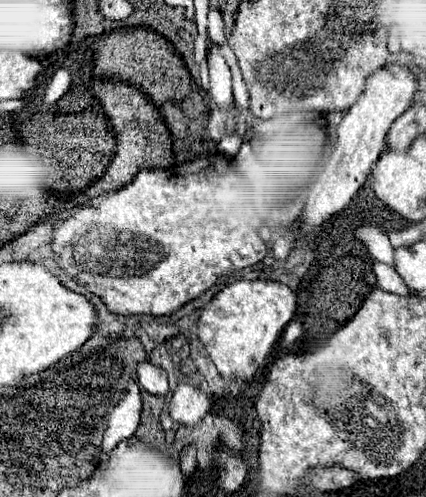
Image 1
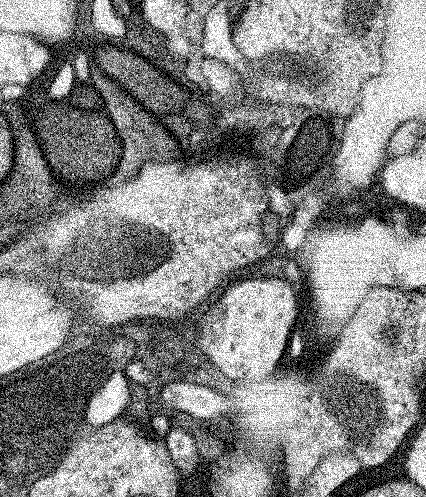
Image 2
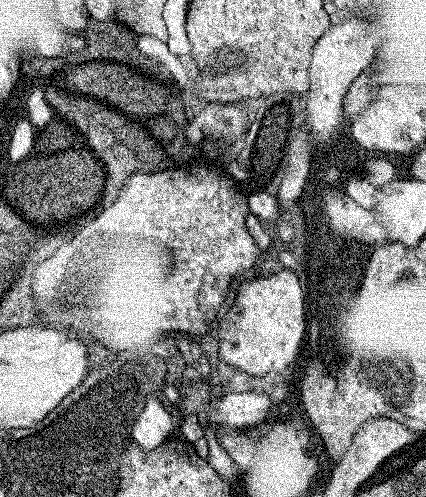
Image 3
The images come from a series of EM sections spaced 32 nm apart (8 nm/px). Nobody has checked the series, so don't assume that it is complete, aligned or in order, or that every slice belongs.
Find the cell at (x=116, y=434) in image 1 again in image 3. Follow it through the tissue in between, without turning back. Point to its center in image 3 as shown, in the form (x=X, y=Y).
(x=156, y=425)

